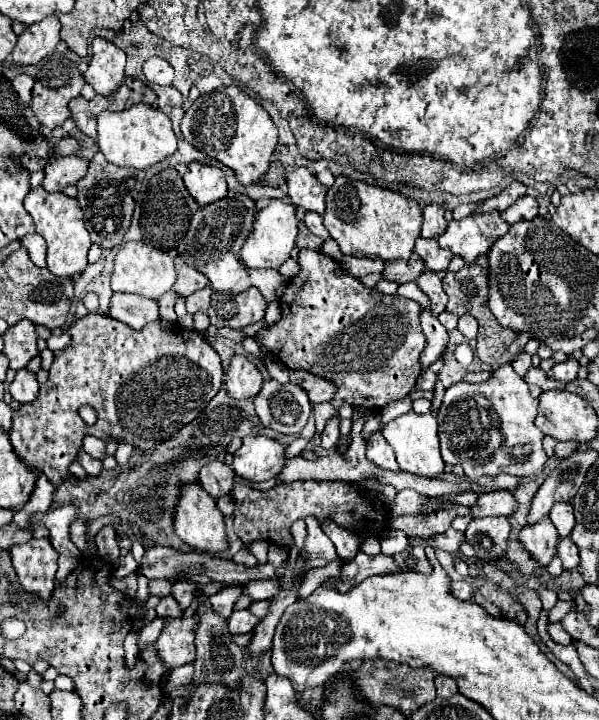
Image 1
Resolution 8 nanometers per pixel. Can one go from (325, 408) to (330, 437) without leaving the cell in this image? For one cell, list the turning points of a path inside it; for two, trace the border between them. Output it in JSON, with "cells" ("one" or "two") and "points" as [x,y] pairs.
{"cells":"two","points":[[322,434],[323,430],[325,430],[325,424],[327,424],[327,420],[329,420],[329,418],[340,417]]}

